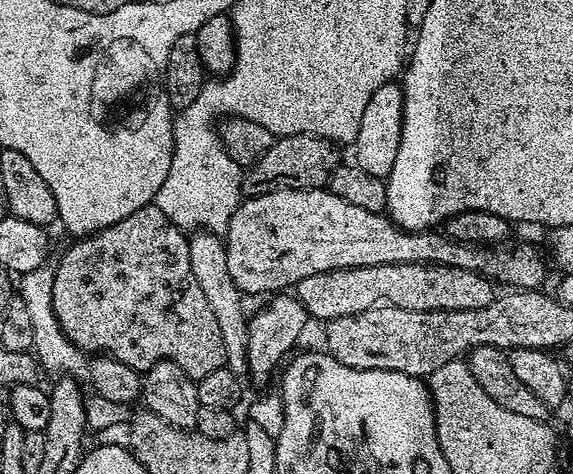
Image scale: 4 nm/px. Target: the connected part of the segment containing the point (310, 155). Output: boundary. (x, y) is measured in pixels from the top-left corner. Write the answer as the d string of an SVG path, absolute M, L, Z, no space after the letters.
M296 134L280 136L267 152L245 173L246 194L259 196L281 188L326 188L330 183L330 175L340 163L339 145L322 136Z

